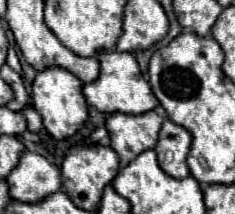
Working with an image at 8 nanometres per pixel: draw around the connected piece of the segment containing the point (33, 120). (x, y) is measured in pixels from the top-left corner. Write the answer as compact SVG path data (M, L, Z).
M26 108L24 110L24 118L28 122L28 130L30 132L40 132L42 130L42 118L34 108Z

